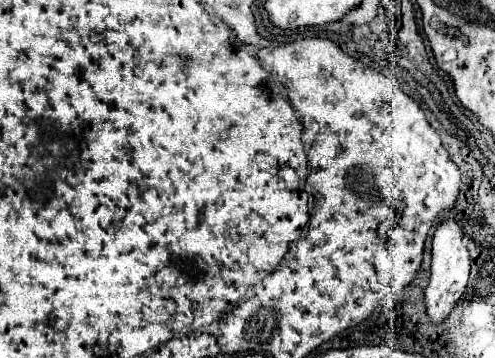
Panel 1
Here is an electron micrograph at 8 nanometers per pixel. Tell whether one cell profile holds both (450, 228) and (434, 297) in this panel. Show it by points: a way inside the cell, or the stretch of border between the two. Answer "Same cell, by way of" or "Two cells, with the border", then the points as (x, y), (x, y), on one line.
Same cell, by way of (453, 263)

